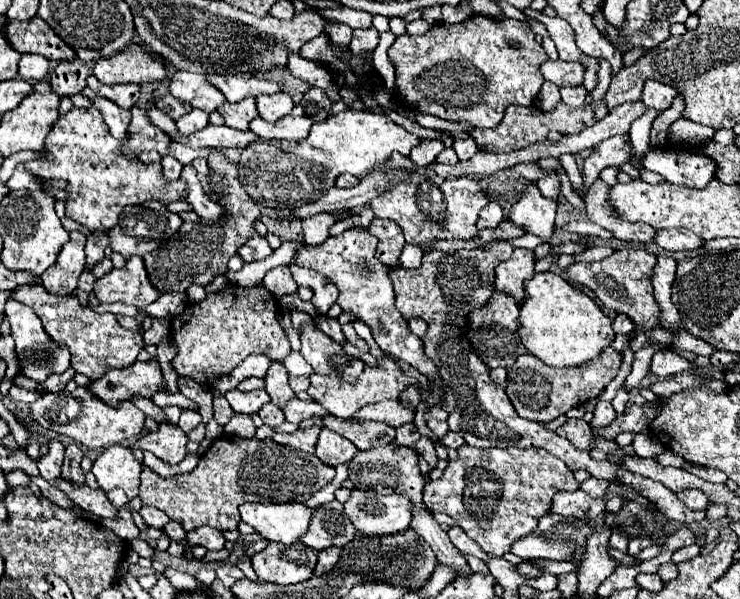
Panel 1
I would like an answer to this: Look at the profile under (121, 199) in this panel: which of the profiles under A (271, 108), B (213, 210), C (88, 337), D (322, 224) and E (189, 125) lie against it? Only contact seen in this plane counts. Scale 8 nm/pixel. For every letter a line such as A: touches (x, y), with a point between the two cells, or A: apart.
A: apart
B: touches (186, 186)
C: apart
D: apart
E: apart

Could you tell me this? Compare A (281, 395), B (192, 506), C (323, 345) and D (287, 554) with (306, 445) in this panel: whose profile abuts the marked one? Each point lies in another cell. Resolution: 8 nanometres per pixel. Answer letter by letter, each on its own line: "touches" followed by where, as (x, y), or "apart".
A: apart
B: touches (290, 447)
C: apart
D: apart

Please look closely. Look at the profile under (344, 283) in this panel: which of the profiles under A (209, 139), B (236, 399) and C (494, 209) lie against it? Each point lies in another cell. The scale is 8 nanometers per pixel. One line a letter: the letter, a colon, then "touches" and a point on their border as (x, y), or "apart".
A: apart
B: apart
C: apart

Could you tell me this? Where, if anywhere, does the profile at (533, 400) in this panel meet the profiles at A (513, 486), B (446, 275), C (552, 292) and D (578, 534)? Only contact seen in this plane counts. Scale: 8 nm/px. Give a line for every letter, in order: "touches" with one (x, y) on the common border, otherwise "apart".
A: apart
B: touches (518, 413)
C: touches (564, 366)
D: apart

